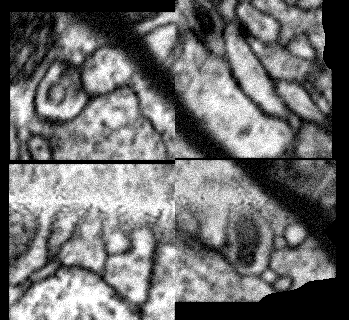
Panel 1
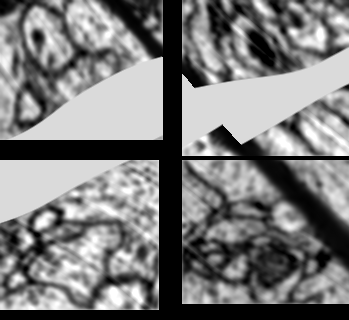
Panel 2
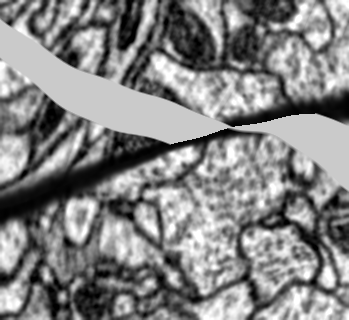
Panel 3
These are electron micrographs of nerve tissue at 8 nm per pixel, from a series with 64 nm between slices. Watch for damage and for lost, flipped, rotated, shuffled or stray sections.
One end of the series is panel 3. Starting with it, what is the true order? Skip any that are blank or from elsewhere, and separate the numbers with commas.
3, 2, 1

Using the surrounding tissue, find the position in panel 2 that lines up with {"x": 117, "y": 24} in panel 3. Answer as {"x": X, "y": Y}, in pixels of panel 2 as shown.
{"x": 226, "y": 22}

